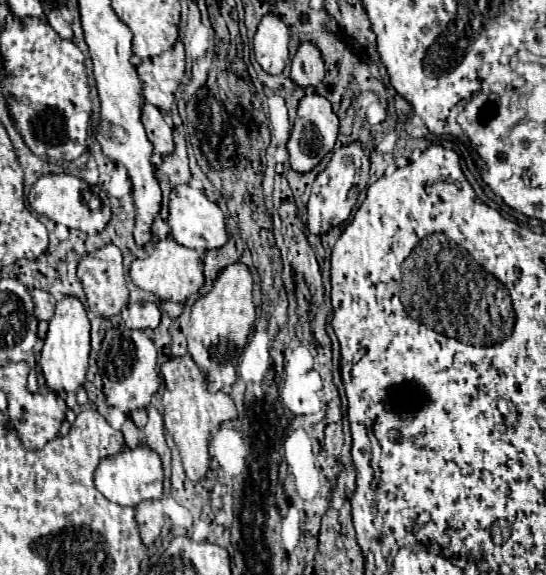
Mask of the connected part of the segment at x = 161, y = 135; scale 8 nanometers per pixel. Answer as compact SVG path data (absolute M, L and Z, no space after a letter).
M145 103L141 109L141 121L145 125L147 137L153 143L155 151L159 151L161 155L167 155L173 151L173 131L171 127L165 123L161 111L155 105Z

